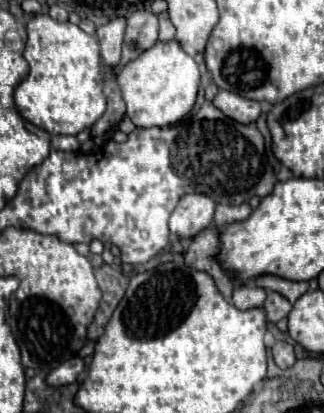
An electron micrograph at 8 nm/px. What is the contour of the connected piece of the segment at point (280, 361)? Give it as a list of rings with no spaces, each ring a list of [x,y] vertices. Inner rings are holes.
[[[276,341],[272,347],[272,355],[274,361],[280,369],[288,369],[296,363],[296,353],[294,353],[294,345],[288,341]]]

